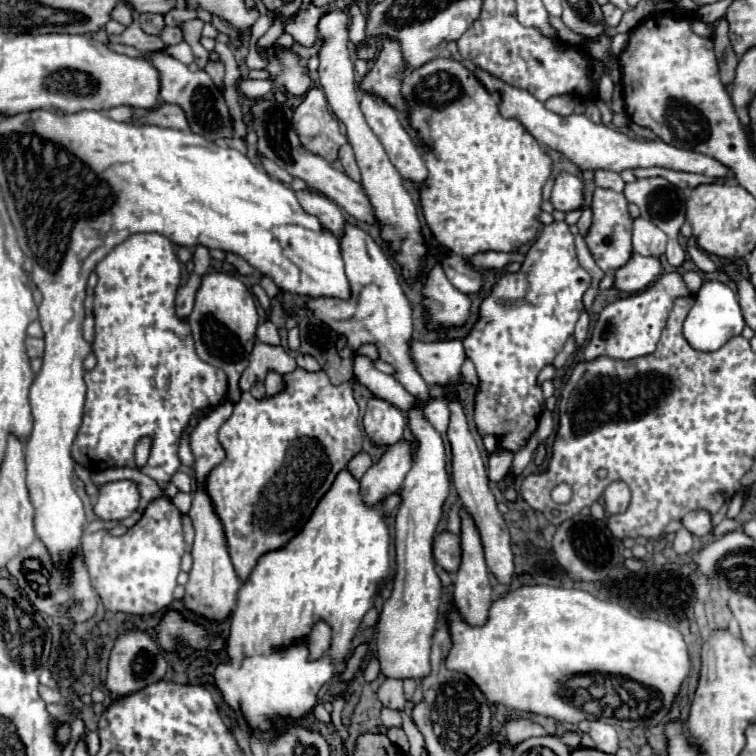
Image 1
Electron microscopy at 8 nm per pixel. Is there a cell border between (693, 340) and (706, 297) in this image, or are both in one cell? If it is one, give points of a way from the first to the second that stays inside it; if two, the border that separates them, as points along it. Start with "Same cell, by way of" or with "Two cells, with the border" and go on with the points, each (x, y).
Same cell, by way of (706, 328)

